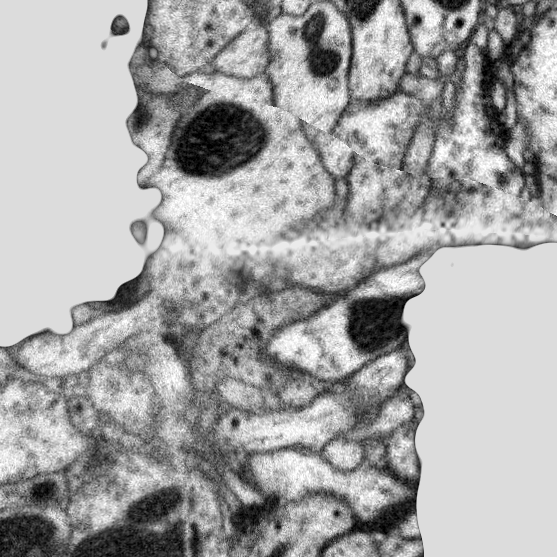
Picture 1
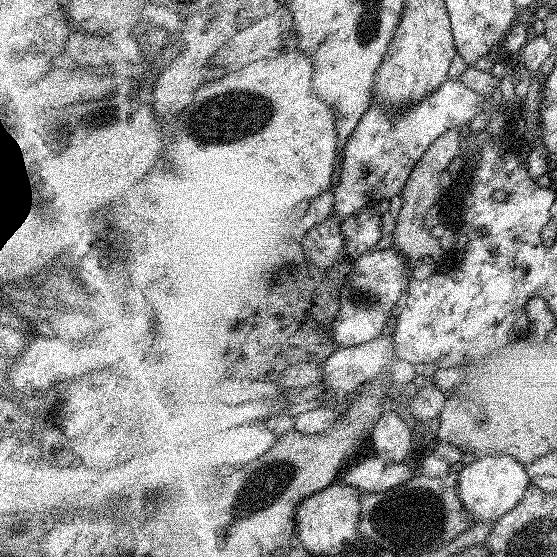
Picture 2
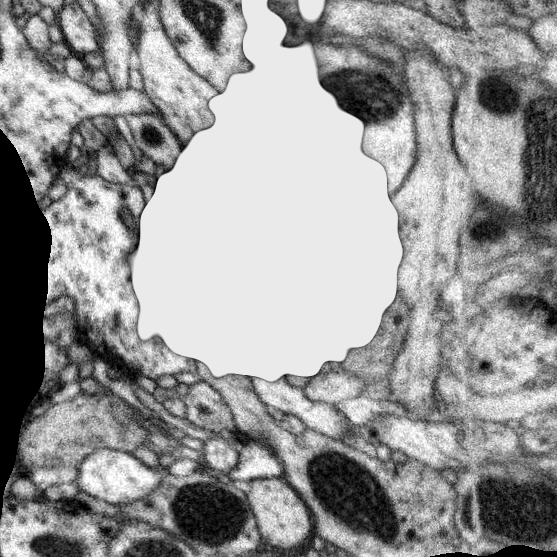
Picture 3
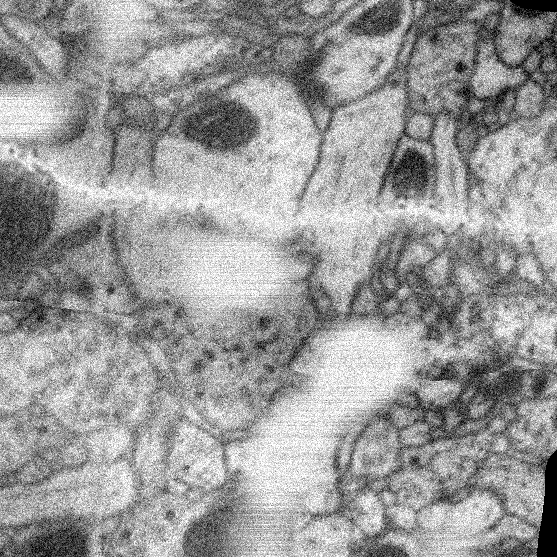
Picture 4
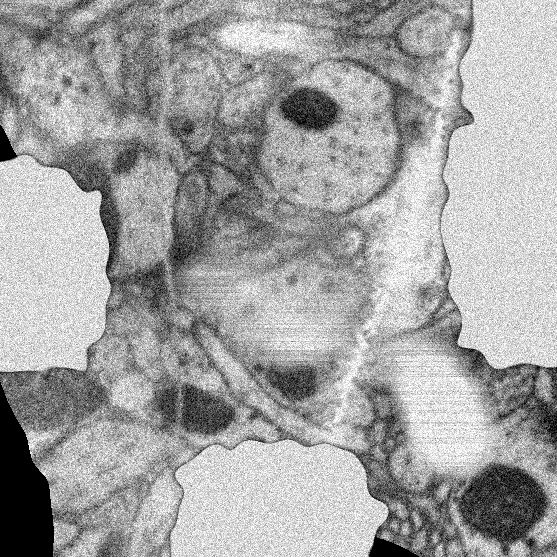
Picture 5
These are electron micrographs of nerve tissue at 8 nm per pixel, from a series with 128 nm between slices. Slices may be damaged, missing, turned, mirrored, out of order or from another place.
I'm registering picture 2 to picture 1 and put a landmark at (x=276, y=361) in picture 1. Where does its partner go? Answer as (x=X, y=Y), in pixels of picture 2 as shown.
(x=272, y=348)

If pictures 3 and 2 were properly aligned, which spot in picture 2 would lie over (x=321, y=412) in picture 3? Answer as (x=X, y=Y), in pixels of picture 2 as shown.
(x=284, y=416)

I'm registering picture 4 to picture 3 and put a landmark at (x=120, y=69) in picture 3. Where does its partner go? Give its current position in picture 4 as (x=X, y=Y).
(x=437, y=111)

